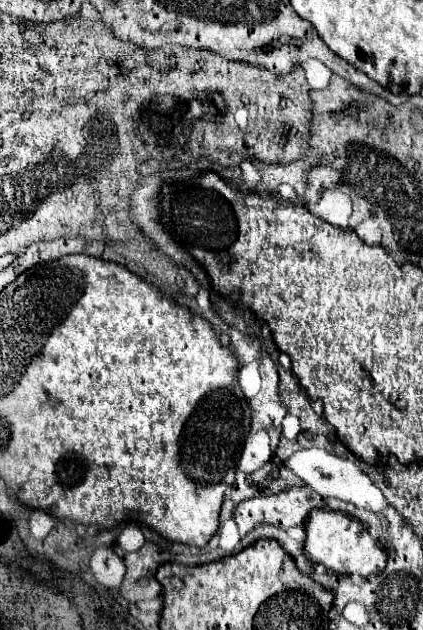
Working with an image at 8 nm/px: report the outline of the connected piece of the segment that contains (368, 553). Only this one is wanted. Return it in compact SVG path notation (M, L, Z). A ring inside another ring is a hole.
M314 510L310 512L310 518L306 522L306 544L304 552L310 558L312 566L322 564L328 572L334 572L338 576L370 576L376 572L382 572L386 566L386 552L382 552L382 546L368 534L368 530L342 512L330 512L330 510Z

